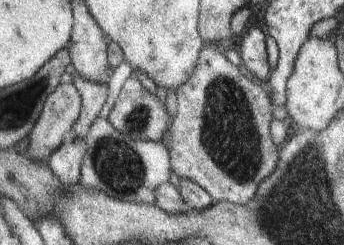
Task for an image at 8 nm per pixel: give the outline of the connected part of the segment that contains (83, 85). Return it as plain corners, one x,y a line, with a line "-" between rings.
75,73
73,76
73,84
78,87
79,93
82,95
83,111
74,127
72,136
85,138
89,133
91,124
98,119
97,115
107,105
109,89
107,84
87,79
79,73

